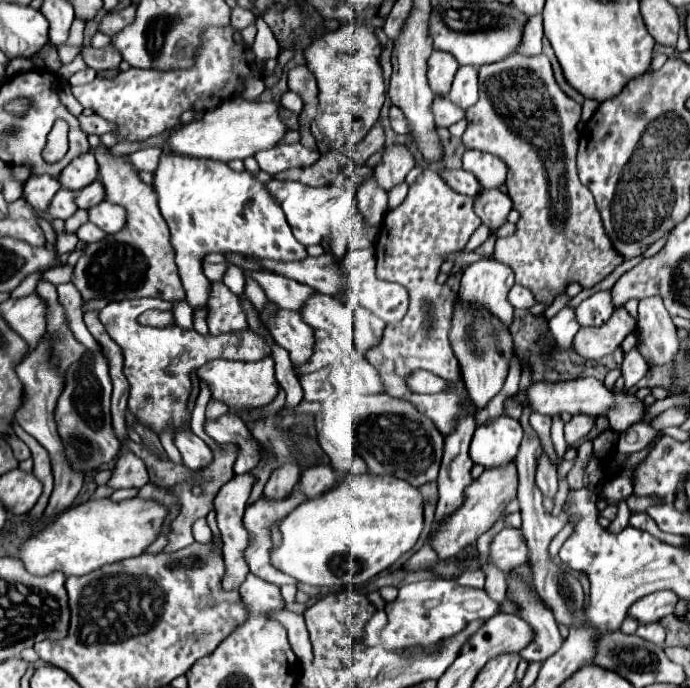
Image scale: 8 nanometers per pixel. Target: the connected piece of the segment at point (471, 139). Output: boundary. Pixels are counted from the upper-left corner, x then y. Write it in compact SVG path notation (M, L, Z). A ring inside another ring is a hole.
M545 54L509 58L479 68L479 100L467 110L467 130L463 134L465 148L475 148L499 156L507 168L507 190L513 200L513 208L521 214L513 236L499 238L495 244L495 258L507 264L515 272L515 282L533 290L537 302L551 304L559 292L565 292L567 282L579 282L583 288L593 288L605 276L609 276L623 258L615 252L601 224L599 210L593 194L579 182L575 168L575 154L579 144L577 124L581 118L581 106L567 98L557 86L551 70L551 62Z

